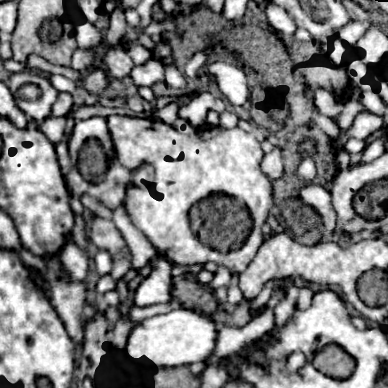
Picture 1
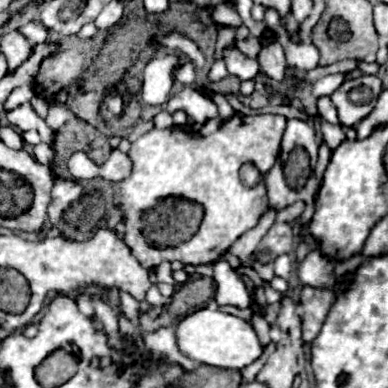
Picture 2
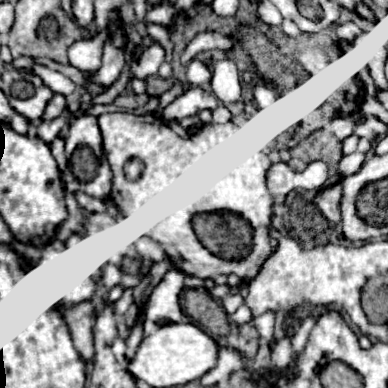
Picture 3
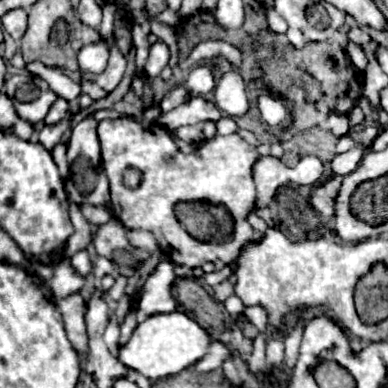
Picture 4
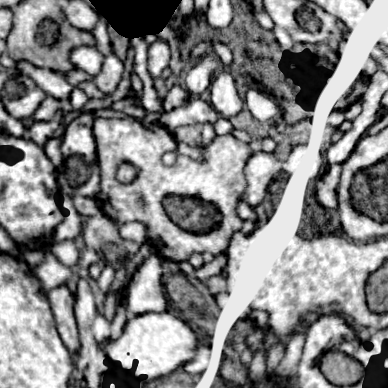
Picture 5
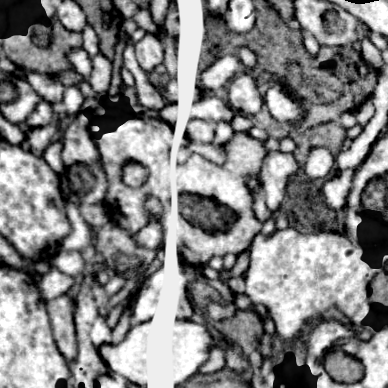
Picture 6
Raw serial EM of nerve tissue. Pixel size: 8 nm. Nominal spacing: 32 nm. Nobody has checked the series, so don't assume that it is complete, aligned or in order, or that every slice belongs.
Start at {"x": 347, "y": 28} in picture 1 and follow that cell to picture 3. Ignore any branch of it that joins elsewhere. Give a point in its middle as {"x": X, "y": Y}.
{"x": 347, "y": 32}

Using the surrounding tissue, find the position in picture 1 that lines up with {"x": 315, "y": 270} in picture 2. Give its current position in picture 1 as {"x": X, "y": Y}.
{"x": 69, "y": 267}

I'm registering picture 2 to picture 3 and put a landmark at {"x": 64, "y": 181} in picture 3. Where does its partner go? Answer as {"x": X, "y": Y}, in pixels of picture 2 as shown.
{"x": 314, "y": 191}

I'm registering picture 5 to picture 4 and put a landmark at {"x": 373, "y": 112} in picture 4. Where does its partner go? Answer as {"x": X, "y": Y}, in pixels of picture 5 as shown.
{"x": 370, "y": 106}

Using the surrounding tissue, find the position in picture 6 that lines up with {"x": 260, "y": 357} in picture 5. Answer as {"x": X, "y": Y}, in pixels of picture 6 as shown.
{"x": 267, "y": 353}

